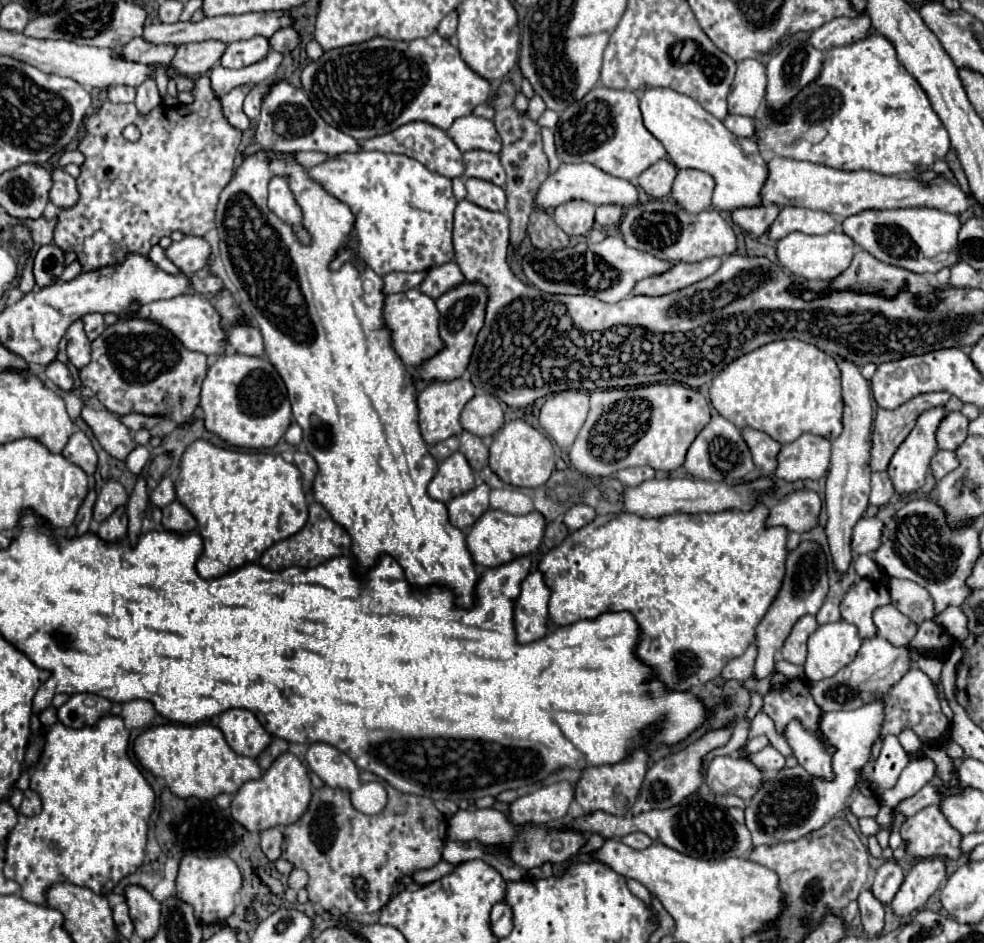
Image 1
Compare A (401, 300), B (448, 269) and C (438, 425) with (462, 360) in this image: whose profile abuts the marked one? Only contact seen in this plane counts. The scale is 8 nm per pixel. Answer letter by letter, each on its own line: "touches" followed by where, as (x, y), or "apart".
A: touches (438, 334)
B: touches (450, 289)
C: touches (445, 381)

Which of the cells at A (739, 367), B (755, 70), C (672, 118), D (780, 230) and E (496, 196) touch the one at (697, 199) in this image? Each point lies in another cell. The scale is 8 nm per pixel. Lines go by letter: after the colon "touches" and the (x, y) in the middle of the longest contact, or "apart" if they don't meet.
A: apart
B: apart
C: touches (709, 175)
D: apart
E: apart

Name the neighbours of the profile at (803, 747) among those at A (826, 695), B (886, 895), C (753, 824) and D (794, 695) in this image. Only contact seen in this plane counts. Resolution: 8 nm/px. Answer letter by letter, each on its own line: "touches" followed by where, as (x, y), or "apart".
A: apart
B: apart
C: touches (818, 775)
D: touches (802, 726)

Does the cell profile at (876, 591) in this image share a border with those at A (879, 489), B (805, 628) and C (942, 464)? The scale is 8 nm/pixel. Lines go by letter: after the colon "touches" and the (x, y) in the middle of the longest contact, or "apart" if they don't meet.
A: apart
B: apart
C: apart

